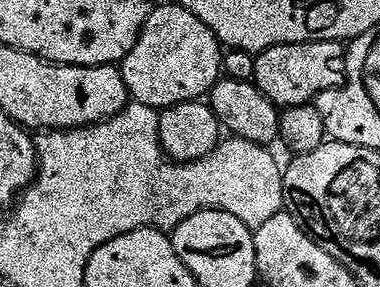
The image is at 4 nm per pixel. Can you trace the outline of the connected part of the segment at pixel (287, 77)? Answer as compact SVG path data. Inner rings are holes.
M344 42L275 45L256 56L253 82L278 109L313 103L323 93L343 86L346 54L347 47Z

